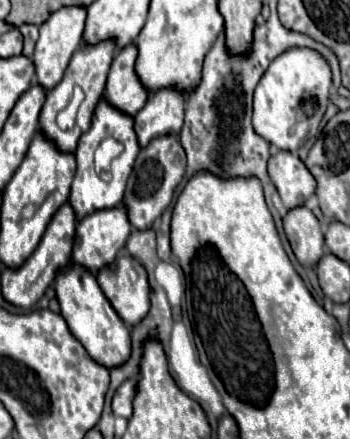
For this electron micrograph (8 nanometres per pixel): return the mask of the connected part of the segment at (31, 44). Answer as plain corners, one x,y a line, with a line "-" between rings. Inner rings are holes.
21,24
19,32
21,32
23,38
25,38
23,54
25,54
25,56
31,56
31,54
33,54
33,48
35,48
35,42
37,42
37,36
39,36
39,28
33,28
33,24

